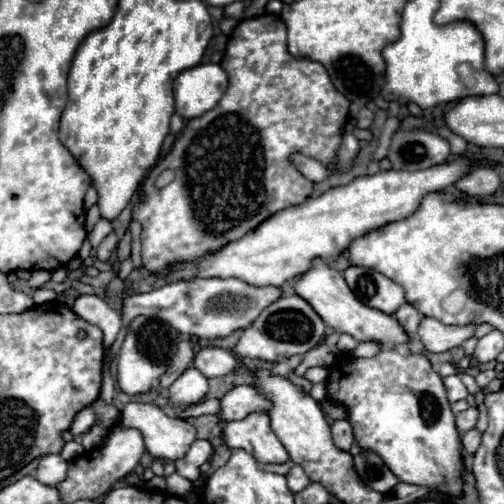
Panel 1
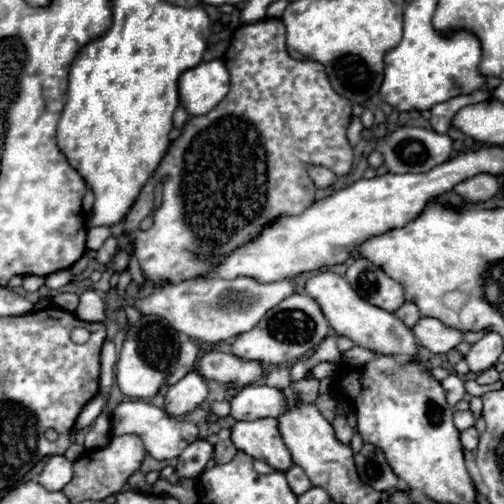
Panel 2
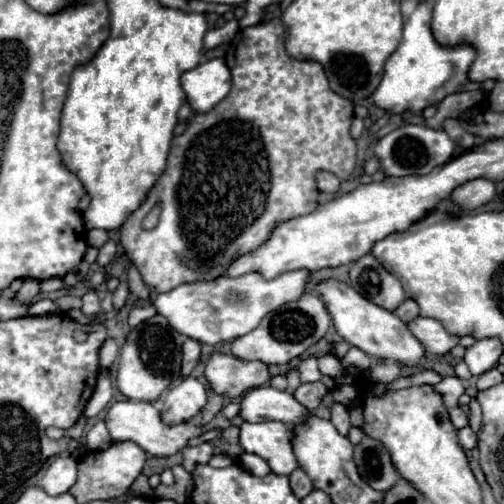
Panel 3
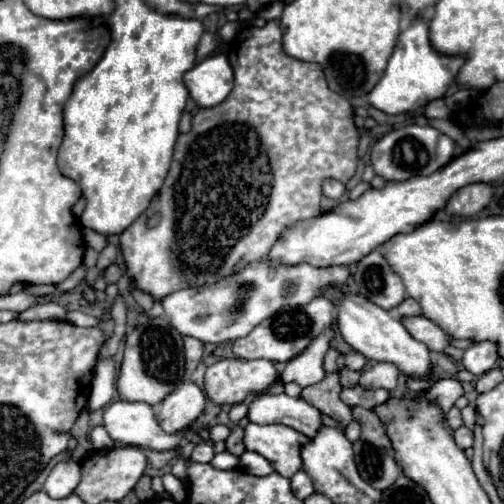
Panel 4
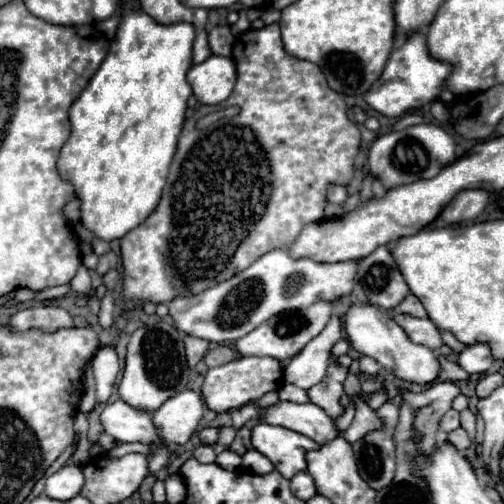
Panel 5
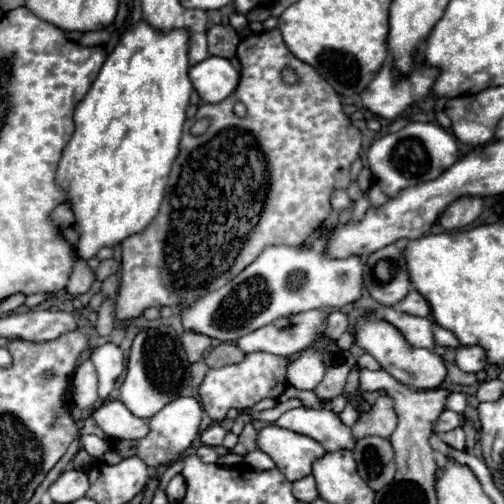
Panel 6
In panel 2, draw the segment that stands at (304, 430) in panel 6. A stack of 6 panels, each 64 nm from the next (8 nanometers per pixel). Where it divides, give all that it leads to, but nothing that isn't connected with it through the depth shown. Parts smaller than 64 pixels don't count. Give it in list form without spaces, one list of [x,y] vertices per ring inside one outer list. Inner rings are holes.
[[[246,386],[232,398],[232,416],[236,420],[258,420],[258,418],[278,418],[292,406],[284,392],[278,388]]]

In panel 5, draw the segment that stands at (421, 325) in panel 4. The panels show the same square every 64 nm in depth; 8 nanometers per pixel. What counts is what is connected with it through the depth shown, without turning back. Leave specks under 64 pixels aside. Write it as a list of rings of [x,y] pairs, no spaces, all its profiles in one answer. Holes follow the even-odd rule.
[[[388,310],[388,314],[394,318],[394,322],[408,334],[408,338],[416,344],[422,344],[430,350],[438,350],[442,346],[440,330],[432,324],[430,318],[414,318],[408,314],[394,314]]]

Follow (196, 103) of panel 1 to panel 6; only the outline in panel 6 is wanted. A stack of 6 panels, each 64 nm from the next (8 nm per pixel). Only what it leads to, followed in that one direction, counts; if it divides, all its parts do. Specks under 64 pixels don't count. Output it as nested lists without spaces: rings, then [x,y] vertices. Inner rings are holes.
[[[208,56],[206,60],[190,68],[190,80],[204,102],[216,104],[234,92],[238,84],[238,72],[230,64],[230,60]]]

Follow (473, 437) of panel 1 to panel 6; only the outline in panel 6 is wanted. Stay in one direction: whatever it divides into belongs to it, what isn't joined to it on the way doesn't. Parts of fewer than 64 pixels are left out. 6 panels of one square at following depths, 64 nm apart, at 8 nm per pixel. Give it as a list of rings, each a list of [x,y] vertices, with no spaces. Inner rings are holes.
[[[460,426],[454,428],[454,430],[450,430],[450,432],[444,432],[444,434],[442,434],[442,440],[444,440],[448,446],[456,448],[456,450],[464,450],[464,430],[462,430]]]

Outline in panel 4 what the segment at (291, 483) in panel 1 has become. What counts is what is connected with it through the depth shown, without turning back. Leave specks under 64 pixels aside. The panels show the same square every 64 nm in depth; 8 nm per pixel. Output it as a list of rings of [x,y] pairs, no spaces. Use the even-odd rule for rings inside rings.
[[[304,470],[296,472],[296,474],[290,478],[290,482],[292,482],[292,492],[294,492],[300,500],[306,500],[308,496],[314,494],[312,480],[310,480],[310,476],[308,476]]]

